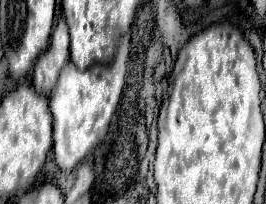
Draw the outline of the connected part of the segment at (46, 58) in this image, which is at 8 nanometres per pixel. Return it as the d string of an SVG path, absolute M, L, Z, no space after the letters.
M61 18L51 34L51 48L39 56L33 70L33 86L39 94L49 96L57 86L57 78L61 68L69 62L69 30L65 20Z

